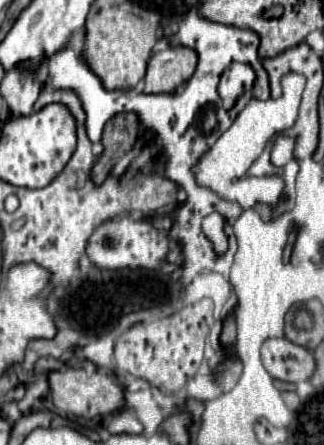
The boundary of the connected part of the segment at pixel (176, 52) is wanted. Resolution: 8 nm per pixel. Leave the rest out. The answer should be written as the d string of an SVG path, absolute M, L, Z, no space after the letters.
M168 46L166 50L154 52L148 62L144 92L148 94L174 92L178 86L190 80L196 62L198 62L198 54L192 48Z

